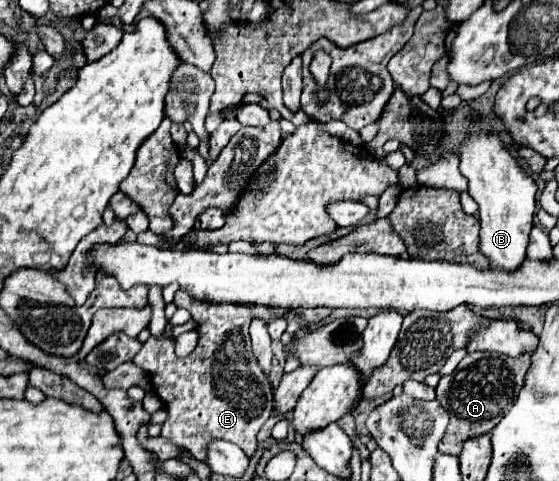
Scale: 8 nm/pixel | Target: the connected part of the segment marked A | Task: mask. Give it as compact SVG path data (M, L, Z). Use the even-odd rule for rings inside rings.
M473 352L467 354L451 374L443 376L435 390L437 402L449 414L449 426L445 438L439 442L439 452L459 456L465 440L491 432L493 426L497 426L497 422L511 410L515 402L515 386L519 392L529 364L529 354L521 354L521 358L509 358L493 352Z

